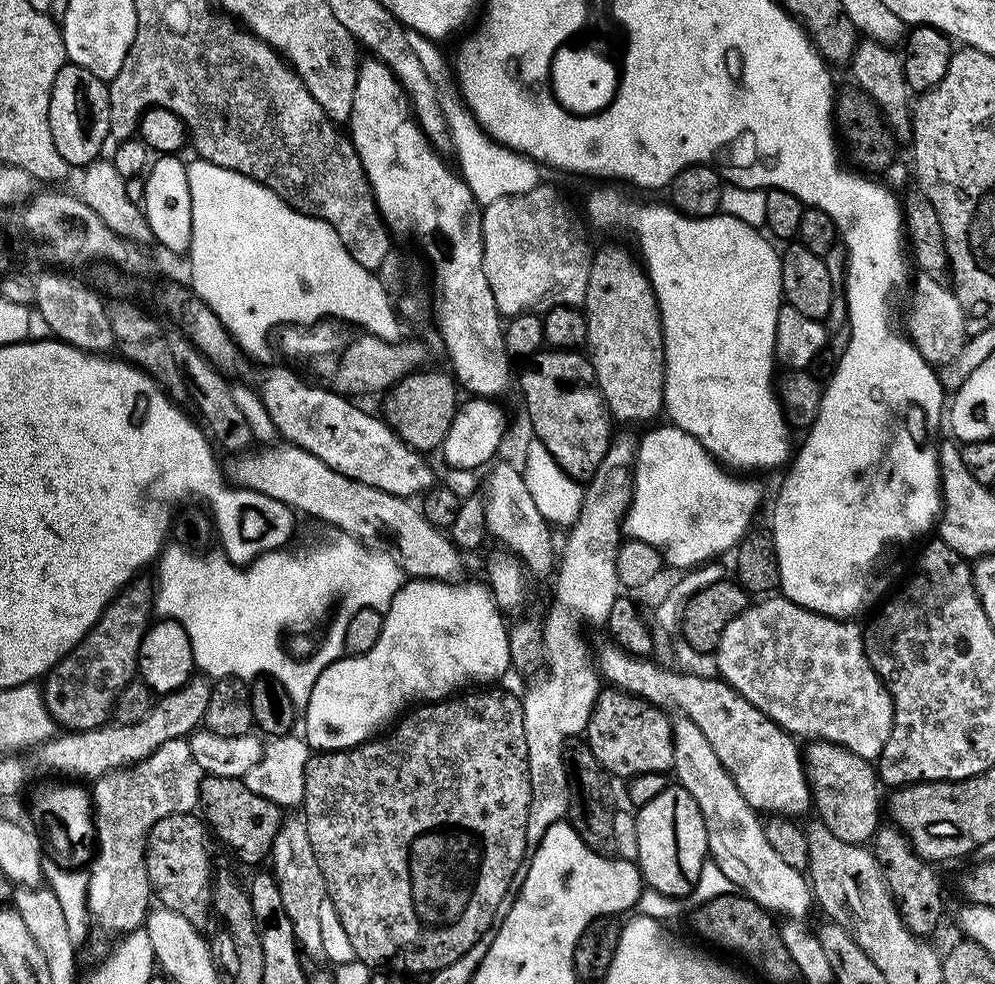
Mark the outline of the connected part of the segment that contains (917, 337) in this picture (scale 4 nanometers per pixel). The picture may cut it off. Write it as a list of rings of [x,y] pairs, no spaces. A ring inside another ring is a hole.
[[[925,274],[917,275],[916,289],[912,292],[912,305],[908,308],[906,335],[929,364],[939,366],[954,362],[964,352],[966,317],[955,291],[947,283],[939,284]]]

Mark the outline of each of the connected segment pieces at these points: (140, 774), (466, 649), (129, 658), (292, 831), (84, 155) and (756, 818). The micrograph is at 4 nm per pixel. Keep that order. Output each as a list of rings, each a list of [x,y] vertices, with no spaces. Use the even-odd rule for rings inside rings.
[[[182,739],[158,746],[142,762],[107,772],[91,785],[96,835],[94,855],[86,873],[88,911],[96,928],[127,934],[145,927],[154,900],[146,868],[148,836],[162,818],[192,812],[199,805],[201,779],[202,771],[194,760],[189,741]]]
[[[409,579],[401,584],[398,594],[394,594],[392,604],[384,612],[384,625],[382,626],[382,638],[374,642],[374,650],[370,650],[364,656],[349,656],[336,660],[314,682],[314,690],[310,690],[308,704],[302,710],[302,728],[304,724],[303,739],[308,741],[309,749],[322,752],[336,752],[339,748],[356,748],[366,740],[373,739],[381,731],[380,728],[388,719],[399,717],[409,706],[417,702],[444,702],[453,694],[467,689],[469,686],[484,686],[487,680],[496,680],[512,664],[512,655],[508,645],[509,625],[504,625],[505,617],[502,615],[502,609],[496,605],[496,600],[492,597],[491,591],[483,583],[464,584],[465,582],[449,582],[447,580],[418,580]]]
[[[137,578],[126,587],[104,608],[96,625],[52,667],[42,680],[44,705],[52,719],[61,729],[74,732],[85,732],[95,728],[103,728],[113,715],[116,699],[126,685],[132,683],[137,675],[138,650],[146,633],[148,625],[154,616],[154,588],[148,585],[144,578]]]
[[[299,815],[281,819],[280,830],[270,853],[270,871],[276,877],[278,890],[282,890],[282,902],[286,905],[286,914],[294,922],[296,943],[309,961],[324,960],[322,950],[322,929],[320,929],[322,902],[326,898],[326,889],[322,870],[318,870],[318,858],[314,858],[314,846],[310,846],[310,834]]]
[[[71,62],[58,70],[58,78],[54,78],[54,90],[50,90],[50,134],[54,137],[54,146],[58,154],[66,158],[66,162],[77,170],[101,159],[104,143],[109,143],[112,131],[110,130],[110,94],[107,83],[99,80],[90,70],[82,70],[82,66]]]
[[[680,718],[673,723],[672,737],[674,738],[672,768],[674,773],[676,772],[677,778],[680,779],[677,780],[679,787],[686,789],[690,798],[694,798],[694,802],[698,802],[698,810],[702,810],[711,863],[716,864],[718,870],[722,870],[722,874],[726,874],[726,878],[730,878],[732,885],[743,895],[751,898],[754,903],[761,904],[763,908],[767,908],[773,914],[781,912],[781,917],[803,921],[804,915],[814,908],[812,886],[807,875],[794,870],[794,866],[789,866],[771,848],[770,842],[766,842],[761,817],[755,808],[748,805],[746,798],[742,798],[742,793],[738,790],[738,786],[734,786],[734,778],[730,778],[726,766],[722,766],[722,762],[718,762],[718,754],[714,754],[710,742],[706,742],[706,734],[702,734],[702,730],[698,730],[698,726],[694,726],[694,722]]]

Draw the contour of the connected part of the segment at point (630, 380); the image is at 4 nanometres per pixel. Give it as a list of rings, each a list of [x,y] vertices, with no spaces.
[[[604,248],[601,250],[601,252],[597,251],[595,255],[592,257],[592,265],[590,266],[590,278],[586,282],[586,290],[584,291],[584,295],[582,297],[582,311],[584,314],[584,317],[586,318],[586,338],[588,339],[587,345],[586,345],[586,355],[589,360],[591,360],[592,365],[594,366],[594,374],[596,375],[595,378],[595,385],[597,388],[600,389],[600,393],[602,394],[602,398],[606,402],[606,406],[608,407],[608,412],[612,415],[613,421],[619,422],[620,420],[622,423],[621,425],[624,426],[636,426],[632,424],[644,424],[647,425],[649,422],[647,420],[652,420],[655,418],[656,415],[661,415],[662,409],[664,408],[664,335],[662,334],[662,326],[660,325],[660,311],[658,310],[658,302],[656,301],[656,295],[654,294],[652,290],[652,284],[649,283],[647,275],[641,269],[638,267],[637,261],[633,259],[631,260],[630,257],[627,256],[624,252],[615,252],[612,248]]]

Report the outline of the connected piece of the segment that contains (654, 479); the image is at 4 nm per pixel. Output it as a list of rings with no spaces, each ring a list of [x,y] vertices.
[[[649,427],[645,436],[641,435],[636,449],[634,465],[634,487],[632,505],[624,518],[623,527],[632,540],[641,540],[653,549],[664,548],[664,560],[672,568],[691,570],[720,558],[723,552],[731,553],[749,531],[752,519],[756,516],[756,507],[760,504],[764,492],[748,478],[743,484],[735,480],[721,465],[709,456],[697,440],[686,434],[681,428]]]

